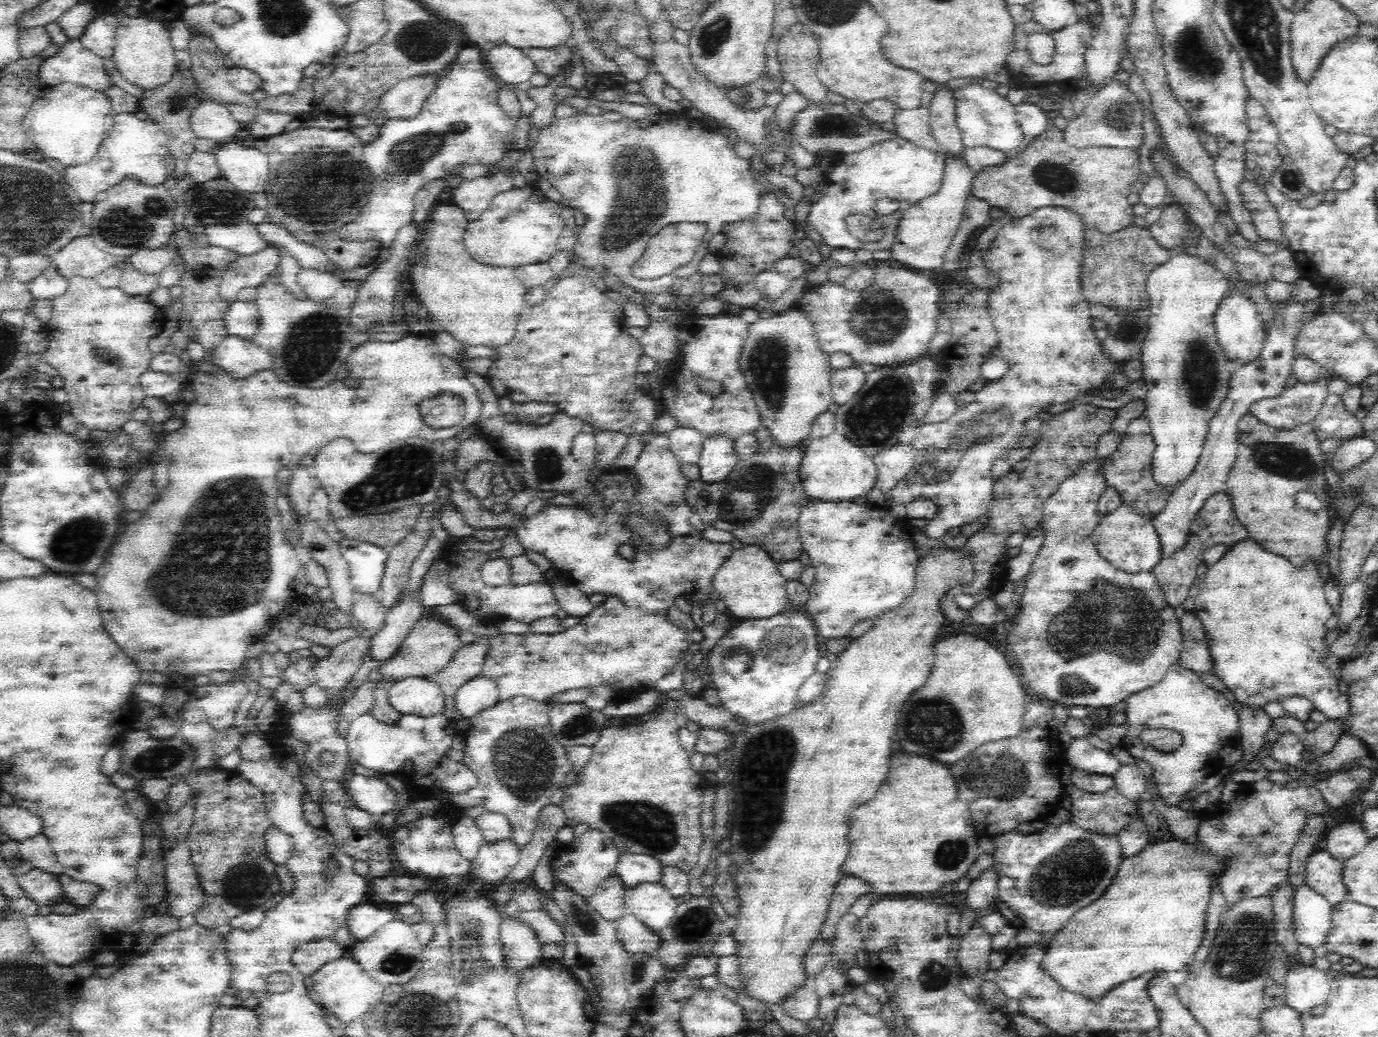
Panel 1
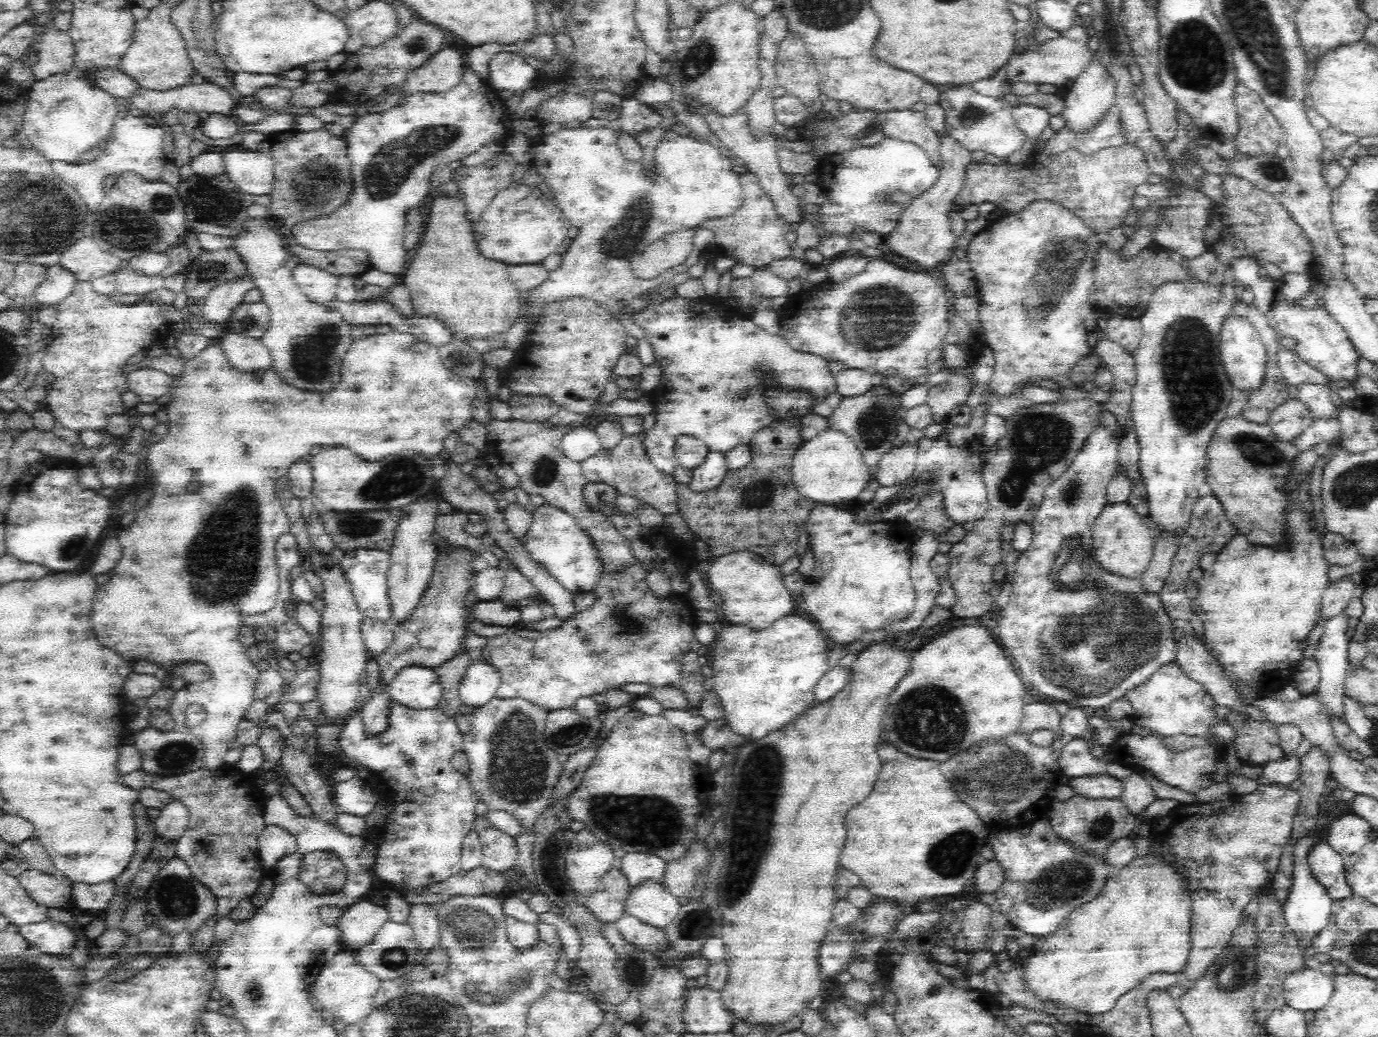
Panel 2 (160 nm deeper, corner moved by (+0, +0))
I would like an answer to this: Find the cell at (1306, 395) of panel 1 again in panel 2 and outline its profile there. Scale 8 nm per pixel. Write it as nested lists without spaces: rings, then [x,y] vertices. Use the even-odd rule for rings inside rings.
[[[1298,396],[1289,398],[1274,408],[1267,422],[1276,437],[1282,441],[1293,441],[1312,424],[1313,420],[1310,405]]]

